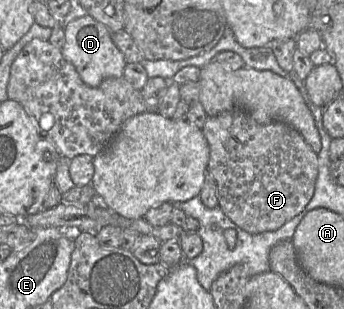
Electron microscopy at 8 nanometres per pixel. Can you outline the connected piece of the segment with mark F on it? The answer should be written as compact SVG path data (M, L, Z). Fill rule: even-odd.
M241 109L208 116L203 127L209 144L208 168L217 185L219 206L244 231L276 231L301 213L313 197L318 154L292 126L259 124Z

